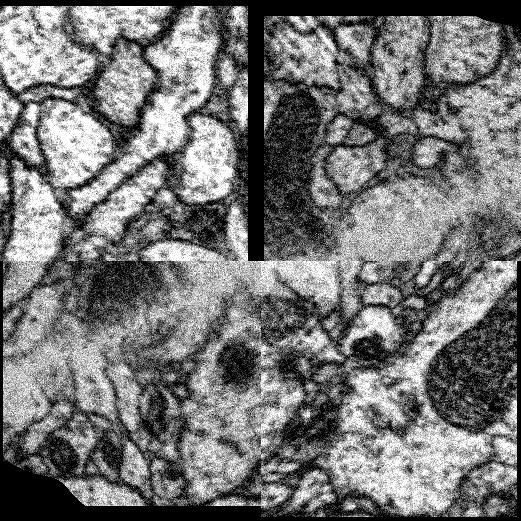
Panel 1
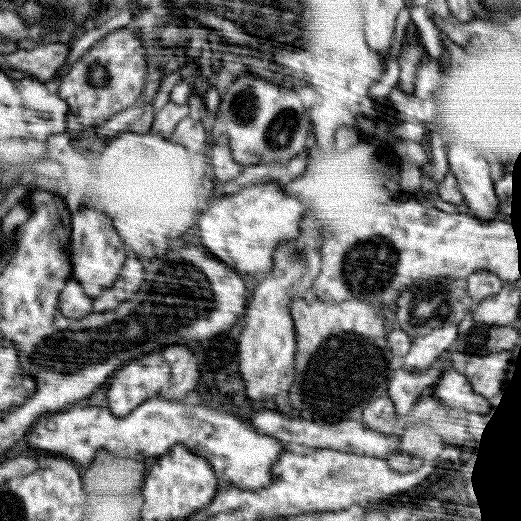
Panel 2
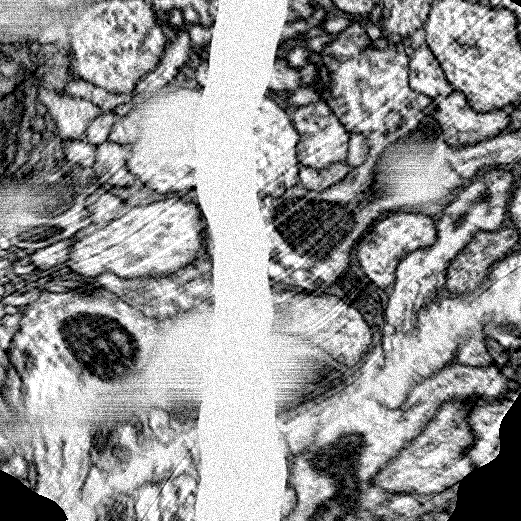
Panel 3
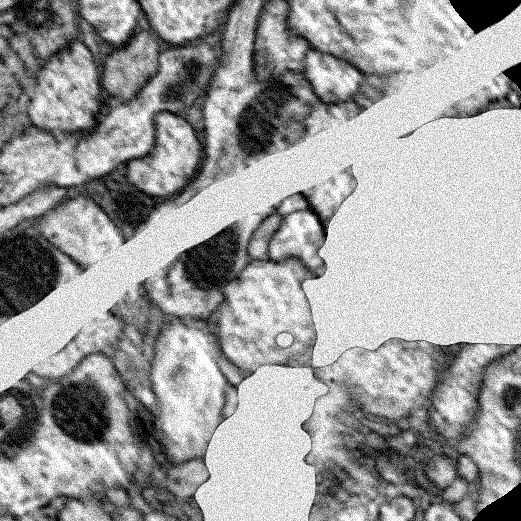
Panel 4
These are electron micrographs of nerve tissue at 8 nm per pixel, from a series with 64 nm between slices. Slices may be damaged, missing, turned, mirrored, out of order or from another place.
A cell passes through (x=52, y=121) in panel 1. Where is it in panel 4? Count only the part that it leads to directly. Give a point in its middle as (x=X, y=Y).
(x=65, y=90)

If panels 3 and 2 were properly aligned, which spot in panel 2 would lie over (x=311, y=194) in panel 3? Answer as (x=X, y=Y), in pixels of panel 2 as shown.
(x=147, y=286)

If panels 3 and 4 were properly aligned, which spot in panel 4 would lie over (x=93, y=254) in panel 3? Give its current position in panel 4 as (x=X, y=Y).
(x=191, y=422)

